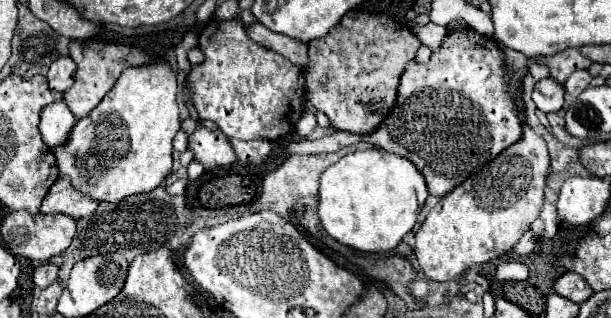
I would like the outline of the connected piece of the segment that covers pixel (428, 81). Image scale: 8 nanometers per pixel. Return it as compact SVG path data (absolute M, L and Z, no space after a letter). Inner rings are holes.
M460 28L452 30L442 46L432 52L432 58L428 64L416 64L410 62L404 70L404 76L400 78L398 88L398 102L392 110L392 114L386 118L386 122L372 134L372 136L358 136L350 132L332 132L330 136L324 136L320 140L302 140L296 144L286 146L286 154L316 154L316 152L338 152L354 142L366 140L376 144L378 148L408 158L426 178L428 192L432 196L446 196L450 190L454 190L458 184L462 184L470 174L474 174L480 166L494 160L504 148L512 146L520 140L522 124L518 118L518 106L514 104L514 98L506 92L506 72L502 68L502 54L494 40L488 36L480 36L472 28Z

